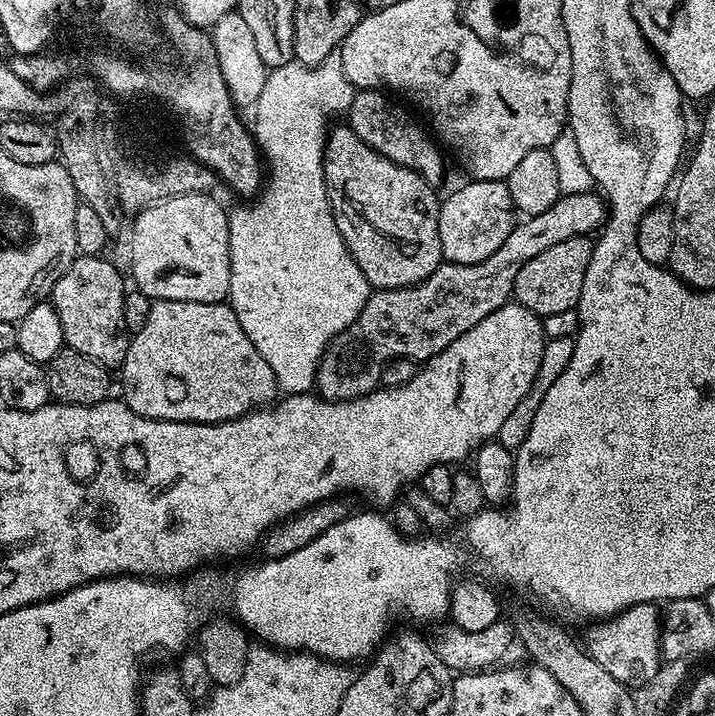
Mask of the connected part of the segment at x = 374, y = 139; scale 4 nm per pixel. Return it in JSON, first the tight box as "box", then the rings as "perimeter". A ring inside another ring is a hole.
{"box":[346,88,444,185],"perimeter":[[[361,88],[352,97],[352,105],[346,113],[347,123],[378,154],[390,158],[407,168],[413,168],[429,184],[439,185],[444,176],[444,156],[441,145],[426,131],[425,125],[415,120],[400,104],[395,104],[387,91],[375,88]],[[424,128],[425,132],[424,133]],[[444,155],[444,156],[443,156]]]}

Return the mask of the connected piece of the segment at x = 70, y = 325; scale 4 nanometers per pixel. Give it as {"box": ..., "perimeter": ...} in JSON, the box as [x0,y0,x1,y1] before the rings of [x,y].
{"box":[50,255,130,370],"perimeter":[[[77,255],[52,287],[50,302],[58,314],[58,322],[62,322],[65,345],[109,370],[116,370],[123,365],[130,339],[122,318],[126,285],[119,270],[104,259],[103,255]]]}

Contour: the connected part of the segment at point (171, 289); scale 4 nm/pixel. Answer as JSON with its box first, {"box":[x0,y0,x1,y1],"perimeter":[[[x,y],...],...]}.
{"box":[132,193,230,304],"perimeter":[[[202,193],[182,194],[153,203],[151,206],[141,207],[135,214],[136,221],[132,224],[132,280],[135,291],[146,294],[151,300],[173,300],[174,302],[206,302],[218,304],[227,301],[230,290],[230,230],[228,229],[228,212],[223,208],[216,196]]]}

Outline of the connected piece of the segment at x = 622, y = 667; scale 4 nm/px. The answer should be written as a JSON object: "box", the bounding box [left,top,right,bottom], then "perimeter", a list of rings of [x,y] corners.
{"box":[582,604,662,686],"perimeter":[[[635,604],[614,616],[597,619],[582,639],[583,647],[612,677],[625,686],[639,686],[650,680],[662,665],[660,630],[662,612],[656,604]]]}

